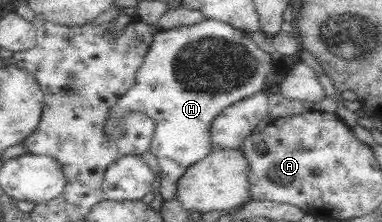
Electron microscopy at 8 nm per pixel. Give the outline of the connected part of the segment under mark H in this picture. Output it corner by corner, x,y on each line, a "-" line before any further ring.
206,19
192,26
180,26
171,30
161,30
152,39
146,52
144,63
136,72
136,82
130,86
124,96
107,110
102,130
107,140
120,140
124,118
128,112
144,112
156,121
151,153
160,165
159,193
164,199
173,199
175,182
189,166
206,158
216,150
212,143
212,122
228,106
252,96
266,88
266,76
270,73
270,54
262,51
250,35
236,30
218,20

